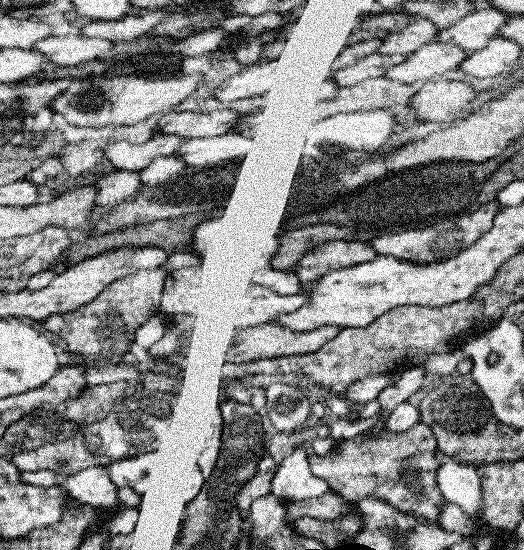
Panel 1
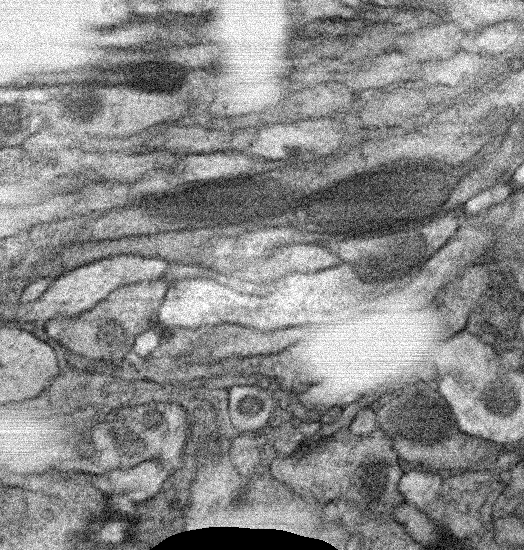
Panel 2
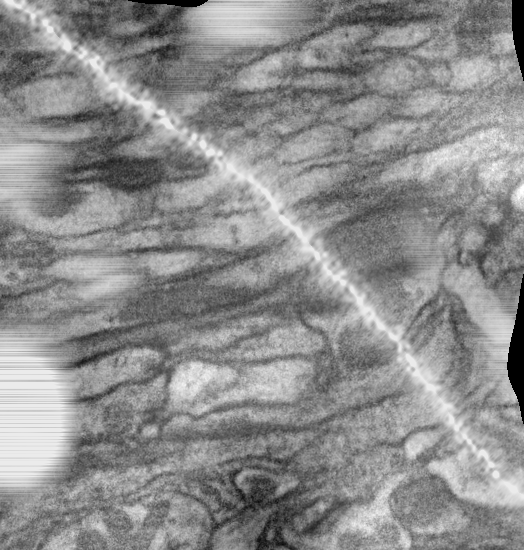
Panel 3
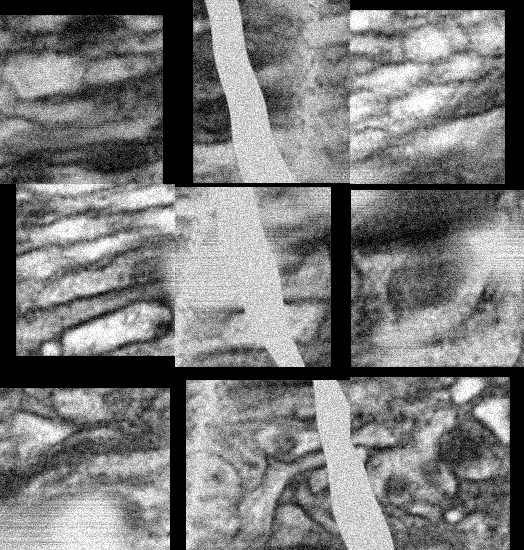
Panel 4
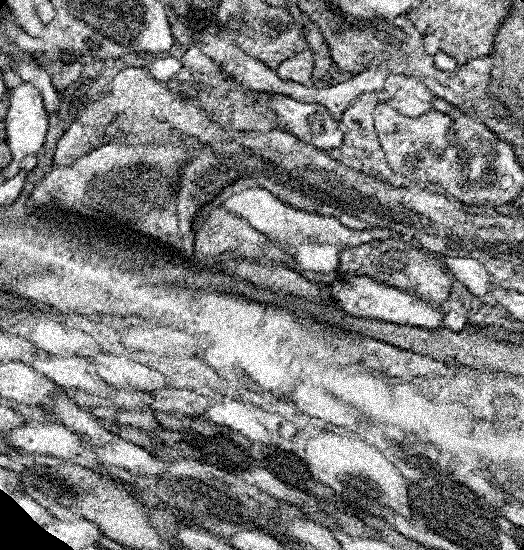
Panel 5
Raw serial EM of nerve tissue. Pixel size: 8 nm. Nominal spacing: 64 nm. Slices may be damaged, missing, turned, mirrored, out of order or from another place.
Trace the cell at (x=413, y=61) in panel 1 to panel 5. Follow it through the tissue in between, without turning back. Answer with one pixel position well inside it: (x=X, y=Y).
(x=119, y=371)

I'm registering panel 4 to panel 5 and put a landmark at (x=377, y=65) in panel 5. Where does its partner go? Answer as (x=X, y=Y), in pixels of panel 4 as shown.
(x=264, y=524)

